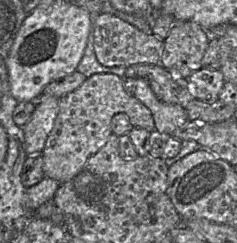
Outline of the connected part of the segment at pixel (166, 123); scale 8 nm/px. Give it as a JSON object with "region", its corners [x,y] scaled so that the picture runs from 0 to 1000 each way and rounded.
{"region":[[[603,321],[570,325],[565,395],[637,457],[654,502],[654,543],[679,556],[722,560],[734,535],[797,498],[781,444],[755,428],[671,412],[629,342]]]}

